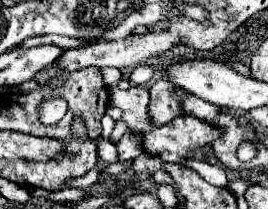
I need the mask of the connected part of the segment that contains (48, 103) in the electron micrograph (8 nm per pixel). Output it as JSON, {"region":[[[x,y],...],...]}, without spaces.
{"region":[[[46,98],[40,102],[38,116],[40,116],[40,122],[46,122],[46,126],[60,122],[64,114],[66,114],[64,98]]]}

